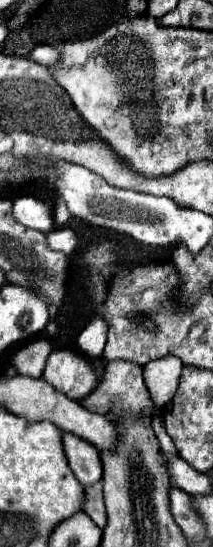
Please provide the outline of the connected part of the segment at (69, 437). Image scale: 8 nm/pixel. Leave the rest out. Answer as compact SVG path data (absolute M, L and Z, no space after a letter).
M63 434L63 450L75 478L83 486L91 486L97 480L101 480L103 468L101 468L99 452L93 446L89 446L89 442L85 444L75 434Z

